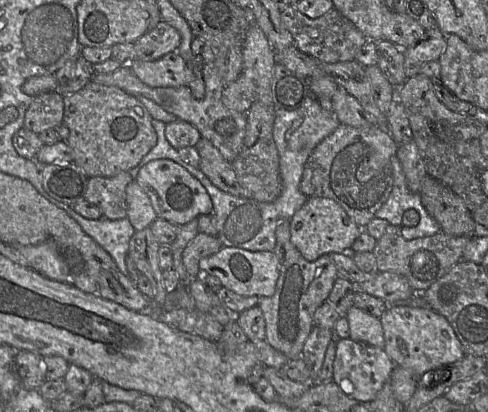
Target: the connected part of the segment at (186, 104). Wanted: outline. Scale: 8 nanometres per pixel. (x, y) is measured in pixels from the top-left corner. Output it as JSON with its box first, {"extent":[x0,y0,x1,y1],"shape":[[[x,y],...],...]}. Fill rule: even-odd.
{"extent":[91,61,247,163],"shape":[[[215,61],[209,63],[201,62],[200,69],[205,84],[205,95],[202,99],[195,99],[188,86],[150,87],[135,76],[129,65],[121,65],[112,73],[94,73],[91,81],[107,86],[116,86],[134,96],[145,106],[152,119],[162,121],[165,124],[178,120],[192,124],[198,129],[201,137],[208,139],[219,150],[224,159],[231,163],[239,155],[242,149],[246,135],[247,116],[246,113],[230,110],[223,105],[222,92],[227,84],[223,81],[215,65]]]}

